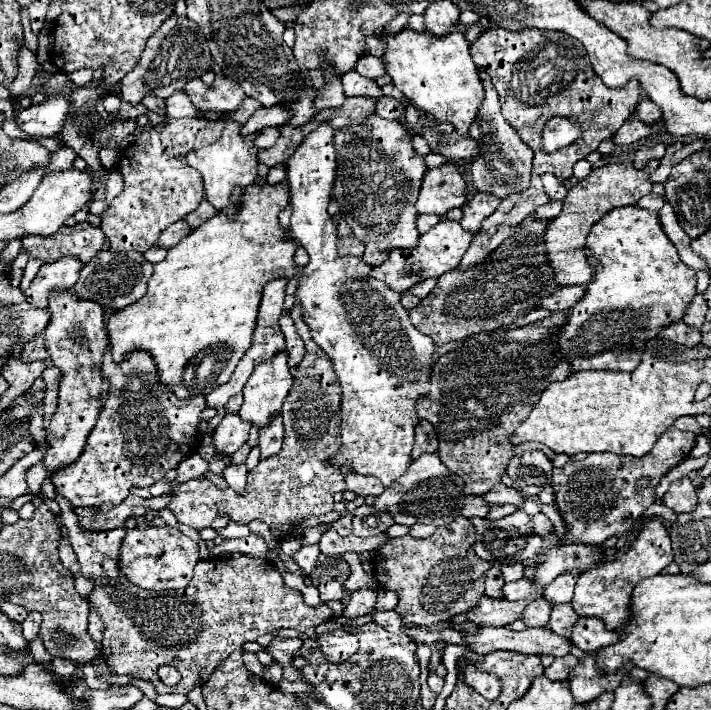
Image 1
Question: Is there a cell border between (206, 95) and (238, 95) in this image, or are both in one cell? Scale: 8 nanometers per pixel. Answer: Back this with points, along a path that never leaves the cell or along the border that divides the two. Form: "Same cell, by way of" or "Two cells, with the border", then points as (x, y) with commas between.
Same cell, by way of (231, 102)

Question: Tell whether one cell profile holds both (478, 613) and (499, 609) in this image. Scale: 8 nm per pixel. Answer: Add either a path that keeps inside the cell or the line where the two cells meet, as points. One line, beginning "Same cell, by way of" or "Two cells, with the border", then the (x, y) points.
Same cell, by way of (484, 617)

